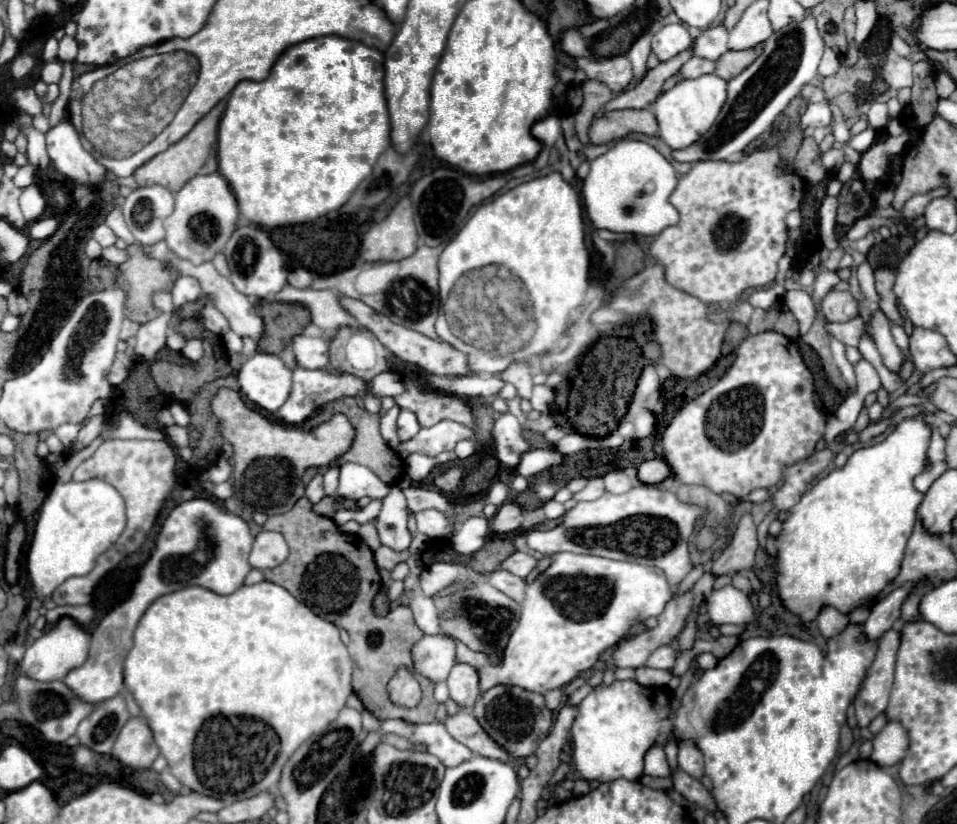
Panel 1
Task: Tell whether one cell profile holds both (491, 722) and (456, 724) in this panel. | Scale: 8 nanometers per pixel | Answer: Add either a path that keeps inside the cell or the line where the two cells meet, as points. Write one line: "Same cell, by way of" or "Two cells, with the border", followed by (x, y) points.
Two cells, with the border (470, 710), (480, 723), (480, 726), (486, 731), (486, 734), (517, 761)

